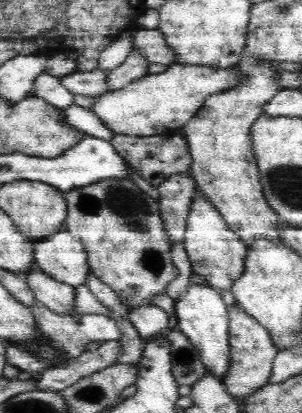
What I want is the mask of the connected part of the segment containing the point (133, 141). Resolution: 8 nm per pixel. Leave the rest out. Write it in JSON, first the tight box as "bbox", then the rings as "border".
{"bbox":[91,64,242,187],"border":[[[171,64],[162,73],[149,73],[121,89],[111,90],[98,96],[91,111],[114,133],[114,137],[109,142],[115,146],[115,150],[121,154],[121,157],[139,171],[145,181],[158,187],[169,177],[189,171],[192,165],[189,146],[181,133],[184,125],[187,125],[195,113],[203,107],[207,97],[238,88],[240,84],[242,84],[242,73],[239,72],[238,65],[213,68],[210,65]]]}

